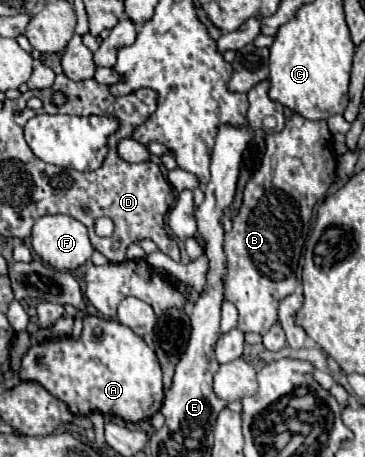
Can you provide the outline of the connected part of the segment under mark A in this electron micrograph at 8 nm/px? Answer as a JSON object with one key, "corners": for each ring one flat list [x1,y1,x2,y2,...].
{"corners":[[90,313,84,315,84,329,80,337,48,339,32,345,22,357,20,379,40,383,46,391,64,401,72,415,90,415,94,411,100,411,102,415,114,415,130,423,148,421,154,413,160,411,164,397,160,363,156,359,156,353,144,343,144,339,132,329,126,329,126,325,116,319,104,319]]}

